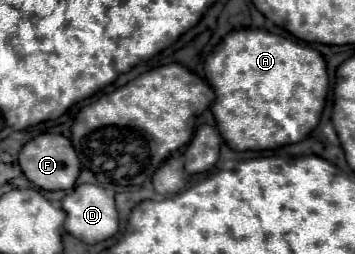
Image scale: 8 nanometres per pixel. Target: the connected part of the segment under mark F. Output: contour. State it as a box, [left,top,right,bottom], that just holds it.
[18,134,80,190]

